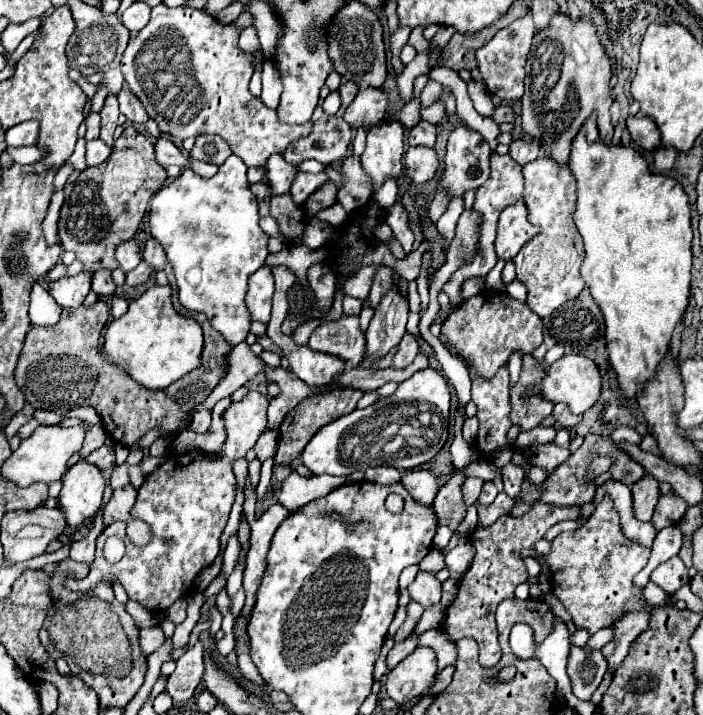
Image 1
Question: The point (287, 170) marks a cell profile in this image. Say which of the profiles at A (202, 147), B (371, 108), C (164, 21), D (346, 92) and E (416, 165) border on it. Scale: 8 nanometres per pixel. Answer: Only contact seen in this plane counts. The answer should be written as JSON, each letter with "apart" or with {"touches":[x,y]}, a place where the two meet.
{"A":"apart","B":"apart","C":{"touches":[270,156]},"D":"apart","E":"apart"}

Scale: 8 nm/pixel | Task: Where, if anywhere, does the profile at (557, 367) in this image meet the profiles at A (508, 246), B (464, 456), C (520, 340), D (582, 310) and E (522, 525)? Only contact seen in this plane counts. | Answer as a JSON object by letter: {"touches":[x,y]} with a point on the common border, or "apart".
{"A":"apart","B":"apart","C":"apart","D":{"touches":[580,354]},"E":"apart"}

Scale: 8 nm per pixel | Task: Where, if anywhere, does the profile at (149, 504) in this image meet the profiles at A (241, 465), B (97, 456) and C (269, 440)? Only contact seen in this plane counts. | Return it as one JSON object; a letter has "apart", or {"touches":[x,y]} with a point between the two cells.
{"A":{"touches":[233,471]},"B":"apart","C":{"touches":[259,437]}}

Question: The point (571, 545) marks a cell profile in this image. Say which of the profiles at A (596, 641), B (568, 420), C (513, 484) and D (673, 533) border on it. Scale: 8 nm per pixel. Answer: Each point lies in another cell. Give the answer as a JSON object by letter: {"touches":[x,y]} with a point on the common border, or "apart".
{"A":{"touches":[601,629]},"B":"apart","C":"apart","D":{"touches":[641,570]}}

